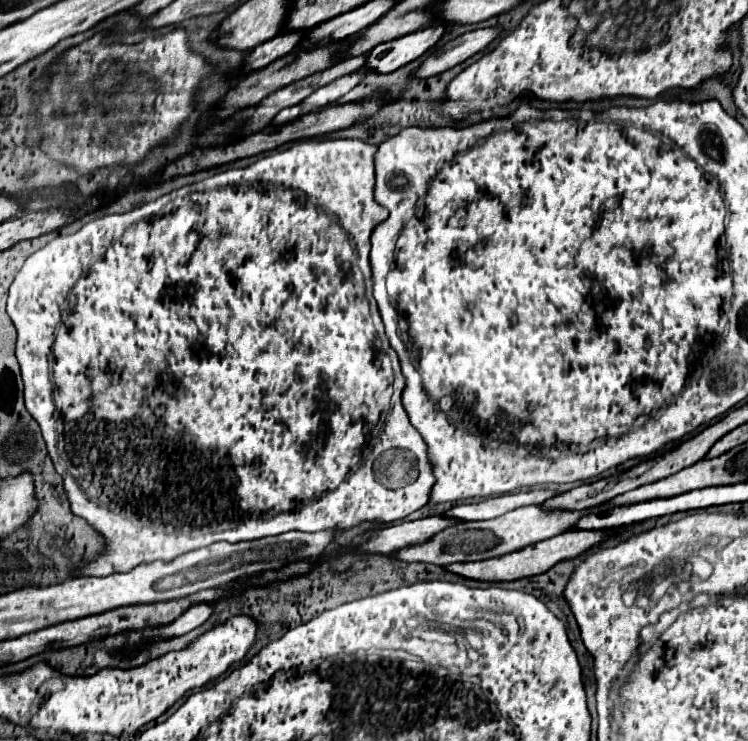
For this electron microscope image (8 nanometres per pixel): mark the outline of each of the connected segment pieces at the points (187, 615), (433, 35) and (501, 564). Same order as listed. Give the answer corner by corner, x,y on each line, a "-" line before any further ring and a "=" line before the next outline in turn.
196,604
192,608
188,608
174,624
168,624
168,626
162,626
162,628
148,628
144,630
144,636
182,636
194,628
198,628
200,624
204,624
210,616
212,616
214,608
210,604
=
428,26
422,28
418,32
410,32
398,40
390,40
384,44
378,44
366,60
366,68
370,68
370,72
378,72
378,74
386,74
386,72
394,72
400,66
420,58
428,48
432,48
438,38
444,34
444,26
=
570,530
570,532
562,532
562,536
552,536
550,540
542,540
538,544
530,544
530,548
522,548
522,550
510,552
506,556
498,556
498,558
490,558
490,560
480,560
480,562
450,564
450,566
446,566
446,570
452,572
452,574
458,574
462,578
470,578
470,580
512,582
512,580
520,580
520,578
542,574
548,568
552,568
554,564
582,554
584,550
588,550
594,544
598,544
600,540
604,540
604,532
578,532
578,530

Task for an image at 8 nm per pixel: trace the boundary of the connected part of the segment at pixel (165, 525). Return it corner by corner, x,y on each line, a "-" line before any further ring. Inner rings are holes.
344,138
344,140
300,140
300,142
294,142
294,144
292,144
292,146
290,146
290,148
286,148
286,150
282,150
282,152
276,152
276,154
272,154
272,156
262,156
262,158
260,158
260,160
256,160
256,162
254,162
254,164
250,164
250,166
246,166
246,168
230,168
230,170
224,170
224,172
220,172
220,174
214,174
214,176
210,176
210,178
204,178
204,180
200,180
200,182
196,182
196,184
190,184
190,186
184,186
184,188
180,188
180,190
174,190
174,192
170,192
170,194
166,194
166,196
162,196
162,198
158,198
158,200
156,200
156,202
150,202
150,204
144,204
144,206
142,206
142,208
136,208
136,210
132,210
132,212
126,212
126,214
110,214
110,216
102,216
102,218
96,218
96,220
90,220
90,224
86,224
86,226
84,226
84,228
82,228
82,230
78,230
78,232
76,232
76,234
72,234
72,236
58,236
58,238
56,238
56,240
52,240
52,242
50,242
50,244
46,244
46,246
44,246
44,248
40,248
40,250
38,250
38,252
34,252
34,254
32,254
32,256
30,256
30,258
28,258
28,260
26,260
26,262
24,262
24,266
22,266
22,270
20,270
20,272
18,272
18,274
16,274
16,278
14,278
14,282
12,282
12,284
10,284
10,294
8,294
8,316
10,316
10,318
12,318
12,322
14,322
14,326
16,326
16,330
18,330
18,342
16,342
16,358
18,358
18,364
20,364
20,370
22,370
22,380
24,380
24,404
26,404
26,408
28,408
28,412
30,412
30,414
32,414
32,416
34,416
34,420
36,420
36,422
38,422
38,424
40,424
40,428
41,428
41,433
42,433
42,436
43,436
43,439
44,439
44,441
45,441
45,443
46,443
46,447
47,447
47,449
48,449
48,450
49,450
49,449
52,449
52,450
53,450
53,449
54,449
54,450
56,450
56,458
58,458
58,460
60,460
60,461
54,461
54,462
55,462
55,464
54,464
54,467
55,467
55,469
56,469
56,471
57,471
57,472
58,472
58,473
59,473
59,474
60,474
60,476
62,476
62,480
64,480
64,488
66,488
66,496
68,496
68,500
70,500
70,510
74,510
74,514
76,514
76,516
80,516
80,518
84,518
84,520
86,520
86,522
88,522
88,524
90,524
90,526
92,526
92,528
94,528
94,530
96,530
96,532
100,532
100,534
102,534
102,538
104,538
104,550
102,550
102,552
100,552
100,556
98,556
98,558
96,558
96,560
92,560
92,562
88,562
88,564
86,564
86,566
82,566
82,568
80,568
80,570
78,570
78,574
76,574
76,576
106,576
106,574
114,574
114,572
128,572
128,570
132,570
132,568
136,568
136,566
138,566
138,564
142,564
142,562
154,562
154,560
164,560
164,562
166,562
166,560
174,560
174,558
176,558
176,556
180,556
180,554
186,554
186,552
190,552
190,550
196,550
196,548
202,548
202,546
210,546
210,544
214,544
214,542
220,542
220,540
226,540
226,542
240,542
240,540
258,540
258,538
264,538
264,536
278,536
278,534
284,534
284,532
290,532
290,530
300,530
300,532
320,532
320,530
344,530
344,528
354,528
354,526
360,526
360,524
364,524
364,522
370,522
370,520
378,520
378,522
382,522
382,524
390,524
390,522
396,522
396,520
402,520
402,518
406,518
406,516
408,516
408,514
412,514
412,512
414,512
414,508
418,508
418,500
414,500
414,496
422,496
422,506
424,506
424,504
428,504
428,500
430,500
430,488
432,488
432,484
434,484
434,474
432,474
432,464
430,464
430,458
428,458
428,454
426,454
426,444
424,444
424,440
422,440
422,436
420,436
420,434
418,434
418,430
416,430
416,428
412,428
412,424
410,424
410,420
408,420
408,414
406,414
406,410
404,410
404,406
402,406
402,402
400,402
400,394
402,394
402,391
403,391
403,390
404,390
404,384
406,384
406,380
404,380
404,376
403,376
403,374
402,374
402,371
401,371
401,366
400,366
400,362
399,362
399,358
398,358
398,356
397,356
397,354
396,354
396,352
395,352
395,351
394,351
394,350
393,350
393,349
392,349
392,348
391,348
391,346
390,346
390,344
389,344
389,341
388,341
388,339
387,339
387,337
386,337
386,335
385,335
385,330
384,330
384,325
383,325
383,322
382,322
382,320
381,320
381,317
380,317
380,314
379,314
379,310
378,310
378,306
377,306
377,303
376,303
376,300
375,300
375,299
374,299
374,297
373,297
373,296
372,296
372,285
373,285
373,281
372,281
372,272
371,272
371,267
370,267
370,262
369,262
369,253
370,253
370,252
368,252
368,254
360,254
360,256
358,256
358,252
356,252
356,248
354,248
354,242
370,242
370,237
371,237
371,234
372,234
372,230
374,230
374,228
376,228
376,224
378,224
378,222
382,222
382,220
386,220
386,216
388,216
388,212
386,212
386,208
382,208
382,206
380,206
380,204
378,204
378,202
376,202
376,200
374,200
374,152
376,152
376,150
378,150
378,148
376,148
376,146
372,146
372,144
366,144
366,142
362,142
362,140
354,140
354,138
-
374,325
375,325
375,328
376,328
376,332
377,332
377,335
376,335
376,338
377,338
377,340
378,340
378,341
379,341
379,342
386,342
386,344
388,344
388,348
390,348
390,350
392,350
392,354
394,354
394,356
396,356
396,360
398,360
398,404
396,404
396,402
392,402
392,382
394,382
394,364
390,364
390,358
388,358
388,356
382,356
382,350
380,350
380,348
376,348
376,344
374,344
-
52,354
54,354
54,364
52,364
52,380
54,380
54,386
56,386
56,388
54,388
54,386
52,386
52,382
50,382
50,358
52,358
-
398,448
402,448
402,452
410,452
410,456
406,456
406,472
414,472
414,474
402,474
402,488
398,488
-
388,452
396,452
396,454
394,454
394,456
396,456
396,476
394,476
394,472
386,472
386,470
388,470
388,468
386,468
386,466
388,466
388,464
386,464
386,462
384,462
384,472
382,472
382,466
380,466
380,464
378,464
378,462
380,462
380,458
382,458
382,456
384,456
384,454
388,454

